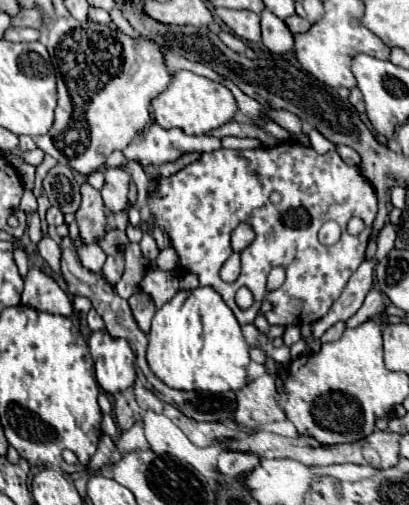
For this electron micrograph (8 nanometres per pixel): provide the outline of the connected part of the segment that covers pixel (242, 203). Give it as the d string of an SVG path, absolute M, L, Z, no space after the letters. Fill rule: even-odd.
M286 140L270 148L220 148L204 152L200 160L184 166L176 174L168 178L158 176L158 186L148 196L148 208L148 222L168 234L178 254L176 270L196 274L200 286L212 286L220 292L240 324L252 324L262 302L270 302L274 310L264 314L270 324L304 326L314 324L330 310L348 278L364 262L364 250L376 218L376 194L356 168L344 164L336 150L318 154L300 142ZM214 176L224 176L224 218L214 216ZM354 216L366 224L358 236L346 230L348 220ZM326 220L334 220L342 228L342 238L334 246L322 246L318 242L318 230ZM240 222L250 224L256 238L240 252L242 272L238 280L226 284L218 272L232 256L230 234ZM274 266L286 268L286 280L280 288L268 290L266 278ZM242 286L254 294L250 310L240 310L234 302L234 294Z

